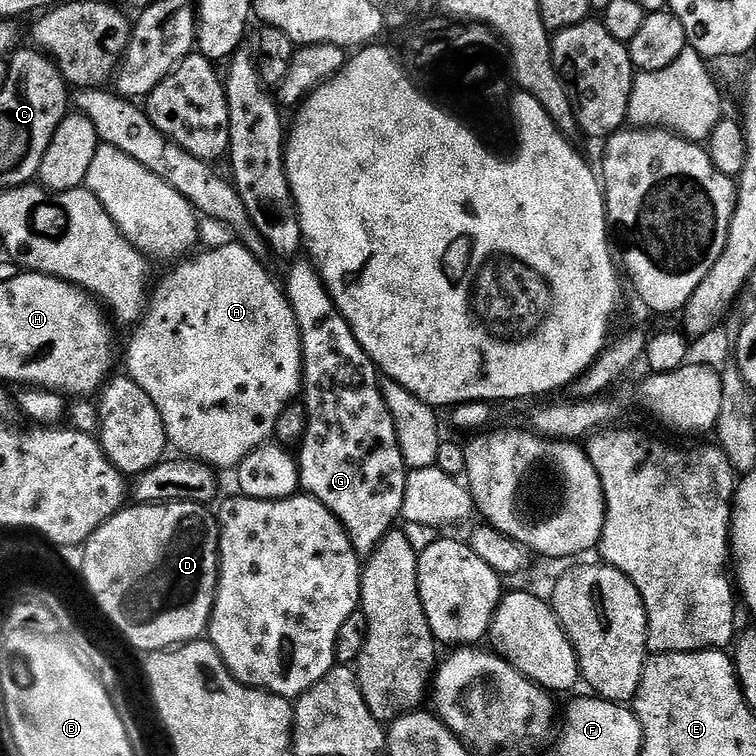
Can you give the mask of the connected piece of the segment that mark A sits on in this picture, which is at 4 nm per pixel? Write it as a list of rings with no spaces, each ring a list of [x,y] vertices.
[[[233,242],[233,244],[224,244],[221,248],[212,248],[209,252],[204,252],[201,256],[196,256],[193,258],[189,264],[184,264],[164,285],[160,288],[160,293],[155,293],[154,301],[151,303],[150,311],[147,313],[147,316],[144,318],[143,322],[135,329],[136,333],[132,336],[132,341],[128,344],[128,353],[125,354],[124,360],[128,363],[128,368],[126,368],[126,375],[128,375],[137,386],[142,390],[146,390],[146,394],[150,398],[150,402],[154,402],[154,406],[158,406],[158,414],[162,414],[162,422],[164,423],[164,430],[168,433],[168,438],[171,444],[171,447],[174,449],[181,448],[181,453],[187,454],[189,457],[204,461],[205,463],[215,466],[217,469],[223,470],[223,468],[232,468],[235,469],[237,466],[242,463],[250,453],[252,453],[255,448],[259,448],[261,444],[271,441],[273,439],[272,431],[276,428],[276,423],[280,420],[280,415],[284,412],[284,407],[291,402],[292,399],[297,399],[298,393],[302,388],[302,377],[304,374],[304,349],[300,347],[300,328],[296,324],[296,315],[292,313],[292,306],[288,302],[287,295],[282,291],[281,285],[280,288],[276,285],[276,280],[267,272],[265,261],[259,260],[254,254],[250,254],[250,250],[244,247],[243,244],[239,242]]]

